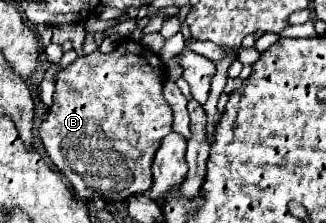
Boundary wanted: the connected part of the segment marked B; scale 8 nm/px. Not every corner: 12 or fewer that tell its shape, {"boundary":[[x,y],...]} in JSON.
{"boundary":[[126,38],[60,70],[40,138],[76,196],[152,186],[162,66]]}

